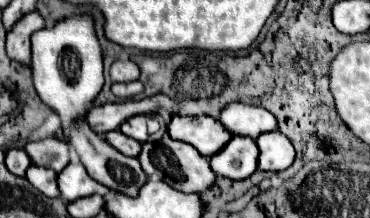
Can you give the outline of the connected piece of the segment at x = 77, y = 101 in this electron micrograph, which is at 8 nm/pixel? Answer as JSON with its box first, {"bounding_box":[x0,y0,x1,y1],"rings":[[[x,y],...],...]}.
{"bounding_box":[32,16,148,196],"rings":[[[74,16],[54,24],[52,28],[36,32],[32,36],[32,74],[38,96],[60,116],[64,138],[76,150],[88,176],[108,186],[112,192],[128,192],[128,196],[136,196],[140,184],[148,180],[140,168],[138,158],[128,158],[112,148],[104,134],[96,134],[86,122],[88,108],[104,84],[102,50],[94,34],[92,18]]]}

